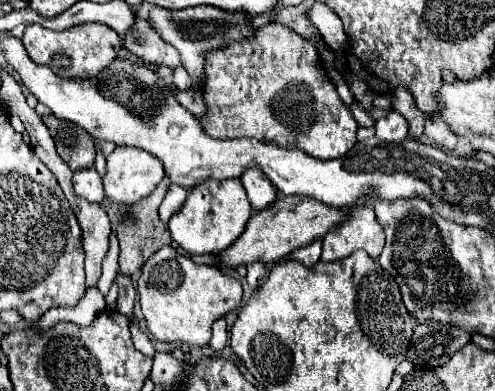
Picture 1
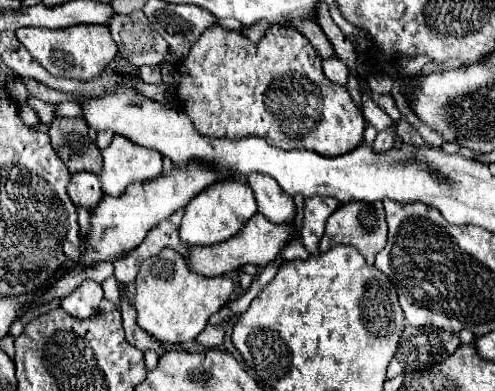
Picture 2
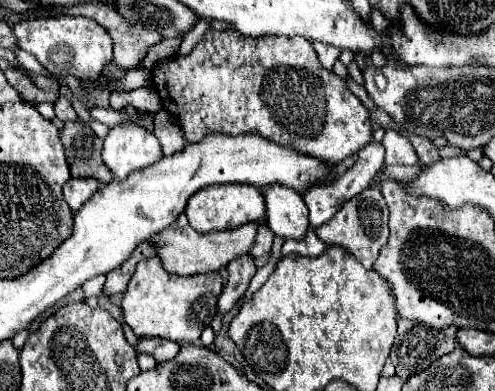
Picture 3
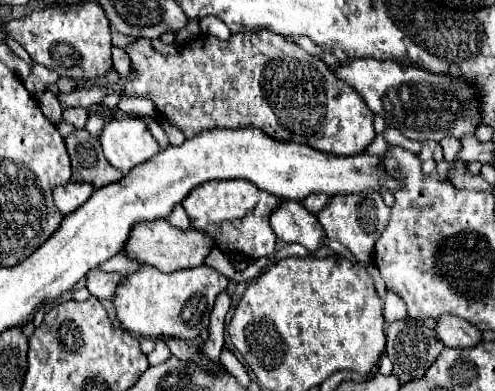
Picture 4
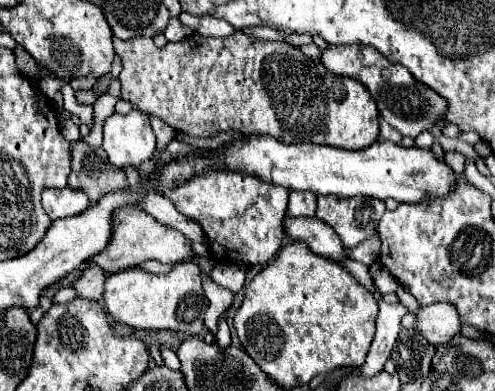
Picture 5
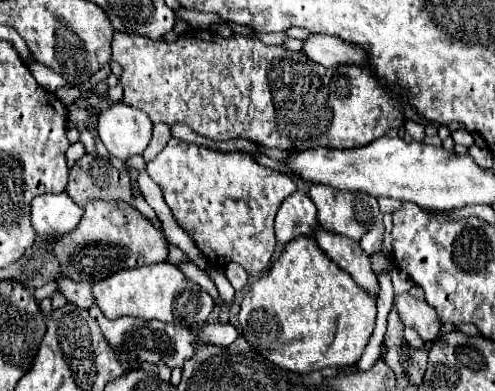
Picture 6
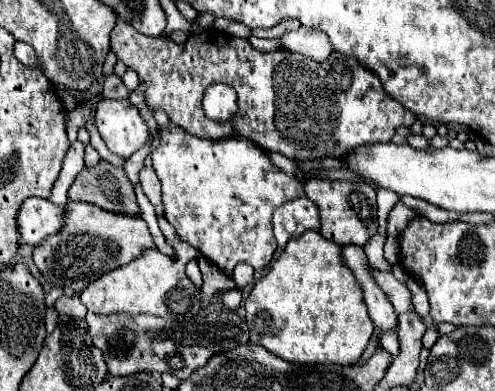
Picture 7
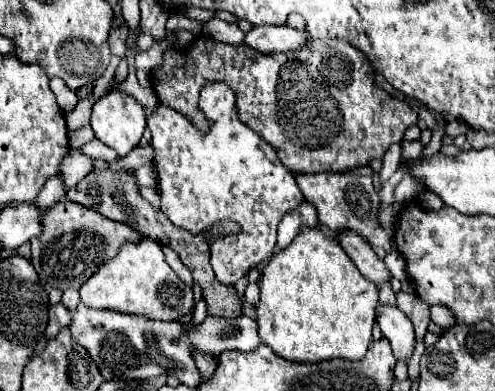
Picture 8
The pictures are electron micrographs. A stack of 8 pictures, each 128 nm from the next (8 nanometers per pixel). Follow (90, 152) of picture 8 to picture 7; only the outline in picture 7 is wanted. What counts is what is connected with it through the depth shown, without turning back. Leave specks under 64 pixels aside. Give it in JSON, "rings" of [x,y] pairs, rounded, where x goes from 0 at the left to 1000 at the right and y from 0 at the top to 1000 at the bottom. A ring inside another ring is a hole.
{"rings":[[[154,358],[137,379],[129,414],[125,414],[125,440],[121,455],[113,460],[109,481],[105,481],[105,501],[101,512],[113,522],[133,522],[137,517],[137,481],[145,476],[145,460],[158,450],[158,440],[170,430],[170,386],[172,373],[166,363]]]}

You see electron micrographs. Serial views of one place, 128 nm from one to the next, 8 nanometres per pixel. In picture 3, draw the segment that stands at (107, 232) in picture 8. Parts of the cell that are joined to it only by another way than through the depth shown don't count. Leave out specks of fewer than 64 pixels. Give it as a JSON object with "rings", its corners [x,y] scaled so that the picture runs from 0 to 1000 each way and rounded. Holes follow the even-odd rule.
{"rings":[[[356,573],[347,583],[335,583],[323,593],[323,604],[307,604],[311,624],[323,624],[323,665],[347,701],[364,706],[388,706],[388,701],[416,701],[416,696],[444,696],[453,691],[473,660],[497,655],[509,645],[509,629],[517,619],[525,573],[493,573],[469,593],[428,593],[428,604],[404,604],[384,578],[360,583]]]}

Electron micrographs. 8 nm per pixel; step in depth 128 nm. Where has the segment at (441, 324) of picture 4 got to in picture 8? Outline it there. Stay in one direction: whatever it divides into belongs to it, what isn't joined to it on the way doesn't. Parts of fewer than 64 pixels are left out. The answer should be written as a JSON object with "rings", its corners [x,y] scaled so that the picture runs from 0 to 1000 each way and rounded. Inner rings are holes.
{"rings":[[[683,604],[683,614],[707,665],[719,675],[719,685],[764,737],[792,716],[780,675],[756,650],[752,634],[743,634],[743,624],[735,624],[735,614],[727,614],[727,604]]]}

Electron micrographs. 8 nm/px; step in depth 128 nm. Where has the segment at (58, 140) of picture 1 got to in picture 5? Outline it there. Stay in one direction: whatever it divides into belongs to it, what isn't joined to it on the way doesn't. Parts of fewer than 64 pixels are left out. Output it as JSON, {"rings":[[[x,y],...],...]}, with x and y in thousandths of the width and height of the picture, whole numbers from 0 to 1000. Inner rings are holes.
{"rings":[[[166,353],[145,368],[145,445],[137,476],[170,486],[190,522],[206,496],[259,481],[255,445],[242,430],[218,419],[206,379],[186,379]]]}

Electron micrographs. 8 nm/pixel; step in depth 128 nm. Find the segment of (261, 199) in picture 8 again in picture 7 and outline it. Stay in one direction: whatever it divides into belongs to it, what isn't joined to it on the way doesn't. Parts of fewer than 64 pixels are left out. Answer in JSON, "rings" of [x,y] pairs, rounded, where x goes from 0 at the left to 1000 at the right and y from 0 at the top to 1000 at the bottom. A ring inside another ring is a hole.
{"rings":[[[453,215],[420,220],[408,271],[420,302],[448,307],[448,312],[465,307],[469,292],[477,286],[477,235],[469,235],[469,225]],[[347,317],[339,338],[323,338],[323,353],[323,373],[307,389],[311,440],[327,465],[327,512],[335,532],[331,552],[352,578],[360,604],[461,706],[481,670],[497,670],[513,691],[533,691],[558,639],[558,609],[549,598],[549,542],[558,527],[582,512],[610,506],[614,471],[558,430],[525,373],[513,373],[505,358],[481,348],[408,358]]]}

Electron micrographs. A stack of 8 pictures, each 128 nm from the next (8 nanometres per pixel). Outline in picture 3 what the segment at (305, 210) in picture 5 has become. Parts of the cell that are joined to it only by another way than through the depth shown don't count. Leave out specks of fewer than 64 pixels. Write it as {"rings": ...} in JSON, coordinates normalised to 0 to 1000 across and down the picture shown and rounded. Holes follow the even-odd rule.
{"rings":[[[747,363],[747,368],[739,368],[727,389],[723,389],[723,409],[719,409],[719,419],[695,445],[695,450],[687,450],[679,465],[671,465],[671,471],[659,471],[659,476],[630,476],[626,486],[618,486],[610,501],[614,501],[614,517],[618,517],[618,527],[622,527],[622,537],[626,537],[626,588],[638,588],[642,578],[651,578],[659,563],[667,563],[687,532],[691,532],[691,522],[699,517],[699,512],[707,512],[711,501],[719,501],[719,496],[727,496],[743,471],[747,471],[747,460],[752,460],[752,450],[760,445],[760,435],[768,435],[776,425],[776,373],[768,368],[768,363]]]}

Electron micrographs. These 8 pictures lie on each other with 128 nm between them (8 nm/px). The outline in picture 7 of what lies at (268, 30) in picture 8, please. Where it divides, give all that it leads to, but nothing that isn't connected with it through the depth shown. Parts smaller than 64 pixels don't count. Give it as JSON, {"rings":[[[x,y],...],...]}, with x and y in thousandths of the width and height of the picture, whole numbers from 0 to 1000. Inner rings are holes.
{"rings":[[[606,66],[598,82],[574,87],[566,102],[570,102],[570,118],[578,128],[606,133],[638,159],[655,159],[675,128],[667,97],[651,77],[614,72],[614,66]]]}

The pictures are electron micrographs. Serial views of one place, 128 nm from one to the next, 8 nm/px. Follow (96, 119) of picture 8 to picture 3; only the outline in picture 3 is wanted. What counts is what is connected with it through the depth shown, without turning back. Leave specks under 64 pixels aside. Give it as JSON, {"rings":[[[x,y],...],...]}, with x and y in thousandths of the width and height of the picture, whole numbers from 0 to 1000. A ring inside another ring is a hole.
{"rings":[[[251,312],[230,322],[214,348],[206,404],[238,460],[255,460],[263,440],[315,419],[331,394],[307,338],[271,312]]]}

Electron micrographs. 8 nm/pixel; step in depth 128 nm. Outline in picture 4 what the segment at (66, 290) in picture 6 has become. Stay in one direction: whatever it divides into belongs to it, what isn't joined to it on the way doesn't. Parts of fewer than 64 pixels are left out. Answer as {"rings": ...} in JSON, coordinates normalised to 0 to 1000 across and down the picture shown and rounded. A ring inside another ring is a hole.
{"rings":[[[198,685],[190,696],[178,701],[178,721],[174,721],[174,737],[182,742],[186,757],[194,762],[230,762],[230,747],[238,737],[238,726],[246,721],[246,701],[238,696],[226,696],[226,701],[214,701],[214,696],[202,696]]]}

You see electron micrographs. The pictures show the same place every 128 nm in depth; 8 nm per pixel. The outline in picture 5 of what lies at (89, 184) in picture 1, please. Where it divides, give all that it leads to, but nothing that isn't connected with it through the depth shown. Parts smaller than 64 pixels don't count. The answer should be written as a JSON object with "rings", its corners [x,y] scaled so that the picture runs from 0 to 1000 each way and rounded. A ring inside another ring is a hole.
{"rings":[[[133,476],[125,486],[121,481],[93,481],[85,512],[89,512],[89,537],[97,542],[97,552],[105,563],[162,547],[182,527],[174,491],[145,486],[141,476]]]}

